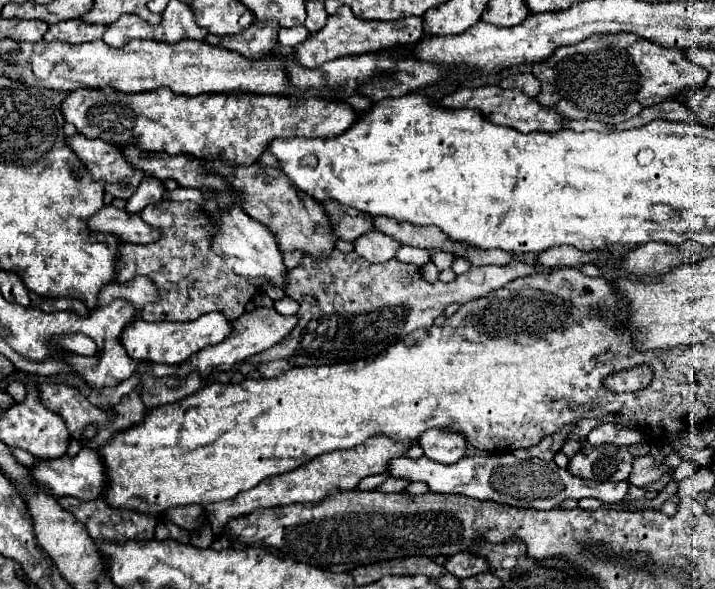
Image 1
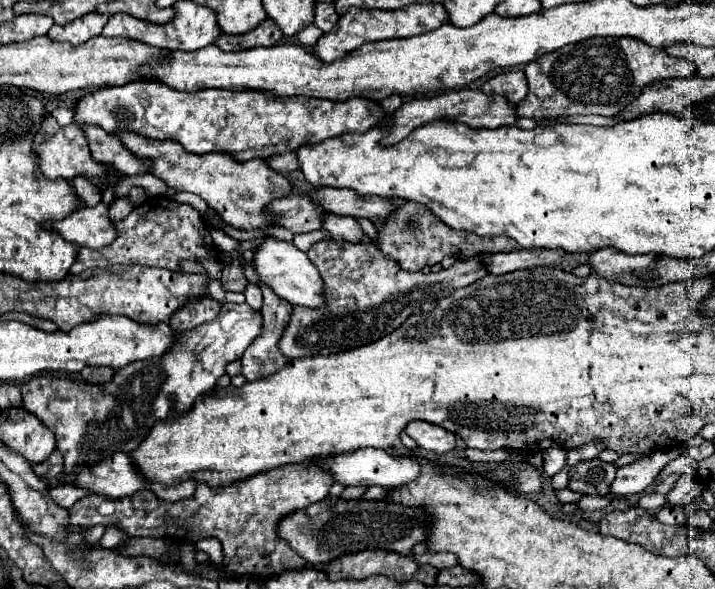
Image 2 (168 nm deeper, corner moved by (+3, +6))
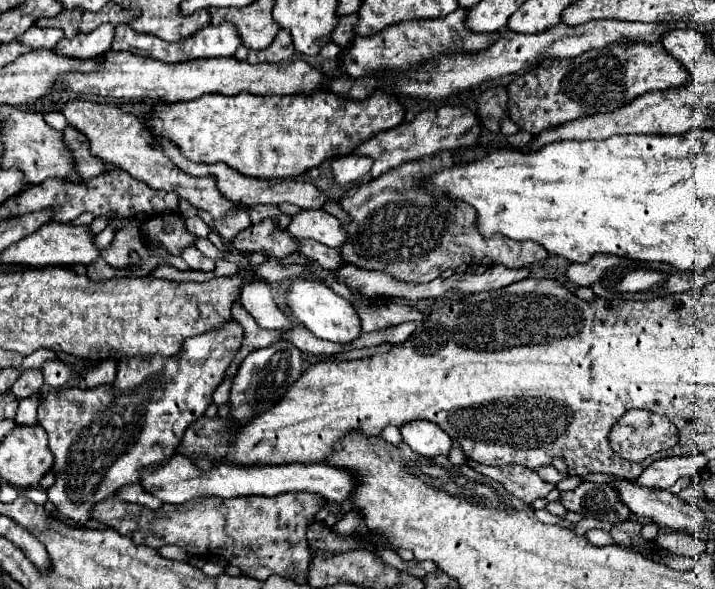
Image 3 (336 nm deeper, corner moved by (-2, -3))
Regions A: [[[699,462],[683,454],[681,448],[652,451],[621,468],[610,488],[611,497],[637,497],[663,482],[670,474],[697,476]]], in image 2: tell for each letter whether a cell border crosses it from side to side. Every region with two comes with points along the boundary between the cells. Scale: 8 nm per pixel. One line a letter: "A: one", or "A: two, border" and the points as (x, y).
A: two, border (682, 452), (658, 472), (653, 480), (654, 484)

